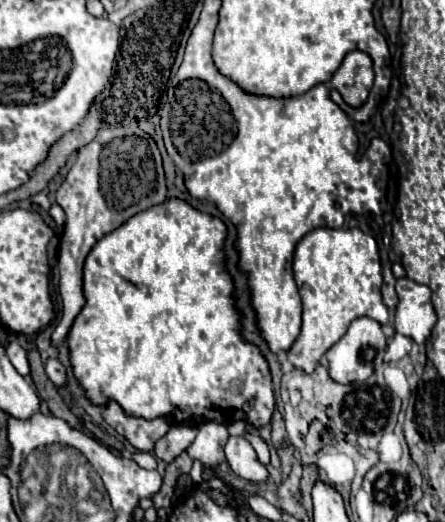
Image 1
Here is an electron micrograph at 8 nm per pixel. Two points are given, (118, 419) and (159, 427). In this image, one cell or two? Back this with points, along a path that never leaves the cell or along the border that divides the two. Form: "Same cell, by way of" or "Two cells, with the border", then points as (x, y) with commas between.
Same cell, by way of (144, 424)

